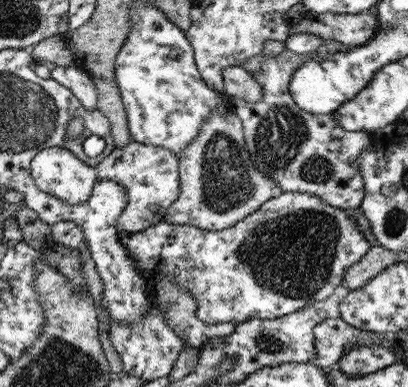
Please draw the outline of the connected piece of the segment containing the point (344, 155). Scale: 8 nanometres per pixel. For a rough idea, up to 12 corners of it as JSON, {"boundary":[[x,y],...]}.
{"boundary":[[267,54],[262,99],[232,100],[255,168],[285,193],[362,205],[367,132],[301,110]]}

